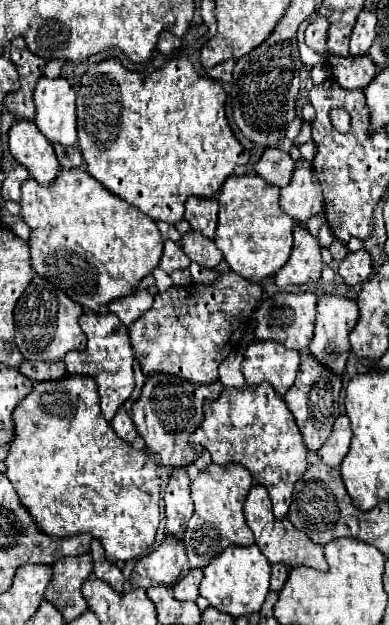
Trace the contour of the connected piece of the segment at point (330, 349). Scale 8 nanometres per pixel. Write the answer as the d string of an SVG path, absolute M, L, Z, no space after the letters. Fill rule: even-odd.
M323 296L317 304L317 322L315 322L315 336L309 344L309 352L311 356L327 366L331 372L335 372L337 376L343 376L345 372L345 364L351 352L349 346L349 332L353 330L353 326L357 324L357 302L343 298L343 296Z

